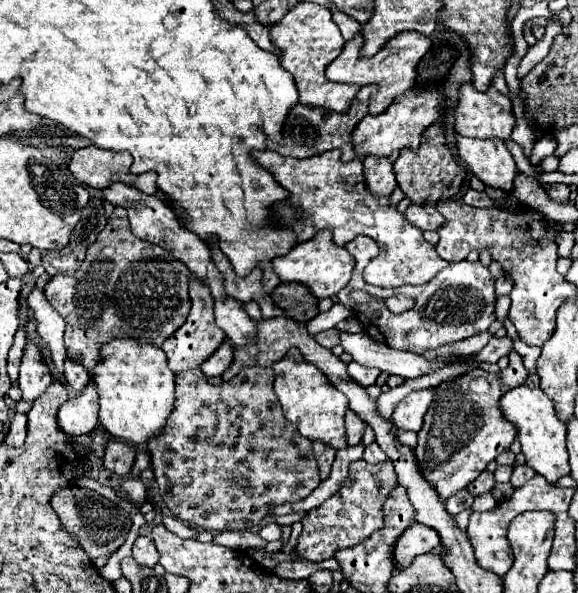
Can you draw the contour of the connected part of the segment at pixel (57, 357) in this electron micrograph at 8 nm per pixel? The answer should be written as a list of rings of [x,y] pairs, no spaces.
[[[38,287],[26,297],[26,303],[36,313],[38,337],[42,339],[42,343],[48,345],[54,367],[56,367],[58,373],[62,373],[64,371],[64,359],[66,359],[66,347],[64,347],[64,341],[62,341],[64,319],[52,309],[52,305],[44,299],[42,289],[38,289]]]

